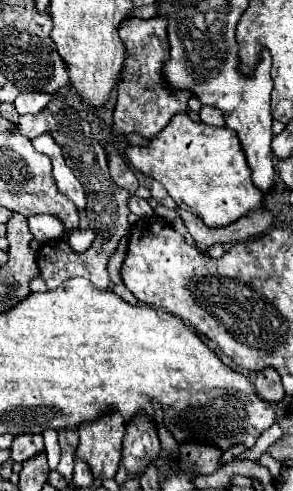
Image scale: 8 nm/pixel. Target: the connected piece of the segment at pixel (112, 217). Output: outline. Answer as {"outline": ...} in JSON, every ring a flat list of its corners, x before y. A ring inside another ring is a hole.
{"outline":[[59,92,53,94,51,102,37,114,23,114,19,120,19,132,27,136,29,140,37,138,39,134,49,134,63,150,67,166,73,170,73,174,81,180,85,194,87,194,87,218,89,218,89,228,95,230,95,240,85,252,73,252,71,247,62,239,51,240,47,244,41,244,37,250,37,264,41,278,45,280,47,288,53,290,57,288,63,280,83,276,91,280,97,288,107,290,111,286,111,278,107,272,107,262,117,250,117,244,123,236,129,232,129,208,127,208,127,198,129,192,119,188,117,184,111,182,109,170,107,170,107,156,103,146,93,138,91,134,91,124,73,108,67,104,67,98]]}

